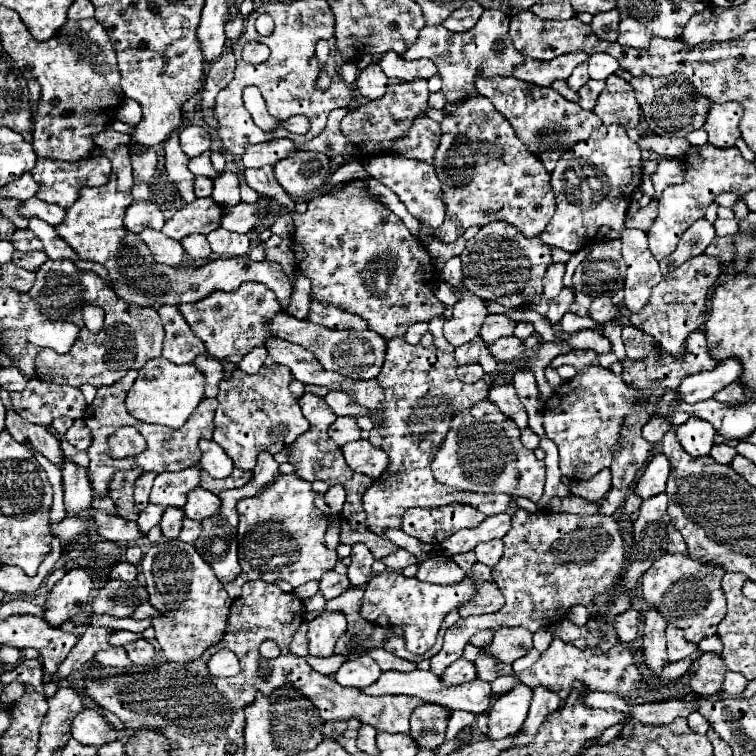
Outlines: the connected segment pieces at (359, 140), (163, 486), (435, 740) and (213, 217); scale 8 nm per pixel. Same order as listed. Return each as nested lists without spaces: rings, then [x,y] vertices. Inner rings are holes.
[[[389,81],[387,93],[379,101],[369,101],[367,105],[351,111],[341,121],[341,131],[349,141],[359,149],[357,153],[363,157],[379,157],[395,153],[395,139],[405,137],[415,117],[427,111],[427,81]],[[375,143],[375,145],[365,145]]]
[[[193,467],[193,469],[183,469],[179,473],[157,475],[155,485],[151,489],[149,503],[183,509],[187,493],[193,487],[199,487],[199,473],[201,473],[201,469]]]
[[[423,703],[411,715],[411,737],[421,749],[435,751],[445,741],[451,709],[439,703]]]
[[[195,199],[193,203],[181,207],[169,221],[163,225],[163,233],[175,241],[181,241],[189,233],[207,235],[221,225],[223,209],[209,209],[217,203],[209,203],[209,199]]]

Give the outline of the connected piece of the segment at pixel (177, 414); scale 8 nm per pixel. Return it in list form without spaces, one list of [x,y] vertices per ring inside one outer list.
[[[163,357],[155,361],[147,361],[143,369],[139,369],[139,377],[131,391],[127,393],[125,407],[127,413],[143,423],[157,423],[171,429],[179,429],[189,415],[195,411],[195,407],[203,399],[205,389],[205,377],[195,369],[195,365],[175,365]]]

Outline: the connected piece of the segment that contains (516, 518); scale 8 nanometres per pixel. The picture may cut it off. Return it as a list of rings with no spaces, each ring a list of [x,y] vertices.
[[[517,509],[511,519],[513,525],[503,537],[503,557],[493,567],[493,579],[499,583],[507,603],[499,613],[471,615],[449,627],[443,637],[443,649],[431,657],[431,671],[435,675],[441,675],[463,655],[463,647],[469,641],[463,639],[463,633],[473,635],[479,629],[497,631],[499,627],[525,627],[535,633],[539,627],[555,625],[573,605],[585,605],[591,609],[593,595],[613,591],[623,577],[625,551],[619,523],[613,517],[601,513],[567,515],[553,511],[529,513],[525,509]]]

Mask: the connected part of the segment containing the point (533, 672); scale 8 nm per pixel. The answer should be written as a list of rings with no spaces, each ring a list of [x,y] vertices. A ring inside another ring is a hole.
[[[555,637],[551,641],[549,649],[545,653],[541,653],[539,661],[519,675],[519,681],[523,685],[527,685],[531,689],[537,685],[543,685],[547,689],[555,689],[555,693],[559,693],[559,697],[563,701],[571,693],[571,685],[575,679],[579,679],[591,691],[607,691],[607,693],[619,695],[627,701],[637,699],[641,693],[641,687],[643,687],[643,679],[641,679],[641,675],[635,667],[635,661],[633,661],[633,653],[627,649],[625,643],[619,643],[617,647],[613,647],[607,653],[595,653],[595,649],[579,651],[575,645],[565,643],[559,637]]]

